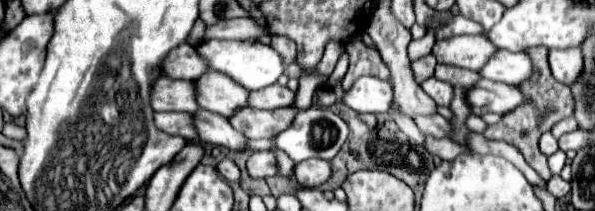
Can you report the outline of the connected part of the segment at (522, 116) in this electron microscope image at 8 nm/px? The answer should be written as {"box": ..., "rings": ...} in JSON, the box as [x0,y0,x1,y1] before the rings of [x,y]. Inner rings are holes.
{"box":[483,47,575,181],"rings":[[[531,47],[531,49],[529,49],[529,57],[531,57],[531,61],[533,61],[535,75],[531,75],[531,79],[527,79],[527,83],[521,83],[521,85],[519,85],[519,89],[523,89],[523,103],[521,103],[519,107],[515,107],[515,111],[505,113],[499,123],[489,125],[489,127],[483,131],[483,135],[485,135],[487,139],[501,139],[501,141],[505,141],[505,143],[515,145],[515,147],[523,153],[525,161],[527,161],[527,163],[539,173],[539,177],[545,179],[545,181],[551,179],[551,171],[549,171],[549,167],[547,167],[547,159],[545,159],[543,153],[539,151],[537,141],[539,141],[539,137],[541,137],[545,131],[551,131],[551,127],[553,127],[557,121],[561,121],[561,119],[565,119],[565,117],[571,117],[573,111],[575,111],[575,99],[573,99],[573,95],[571,95],[571,89],[569,89],[567,85],[559,83],[559,81],[551,75],[551,69],[549,69],[549,63],[547,63],[547,53],[549,53],[547,47]],[[545,107],[555,107],[555,111],[547,117],[547,121],[537,123],[537,119],[539,119],[539,115],[543,113]]]}

